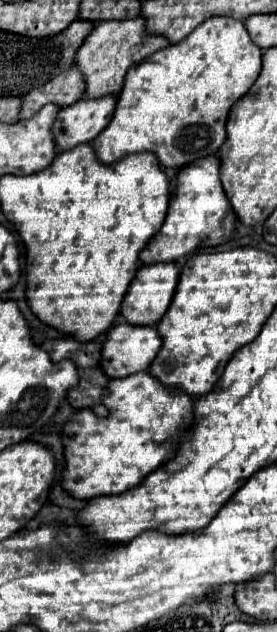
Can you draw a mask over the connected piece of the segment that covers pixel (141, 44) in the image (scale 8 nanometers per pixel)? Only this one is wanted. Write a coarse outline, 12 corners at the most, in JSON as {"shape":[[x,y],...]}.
{"shape":[[144,20],[96,22],[80,46],[84,98],[120,94],[130,66],[168,46]]}

